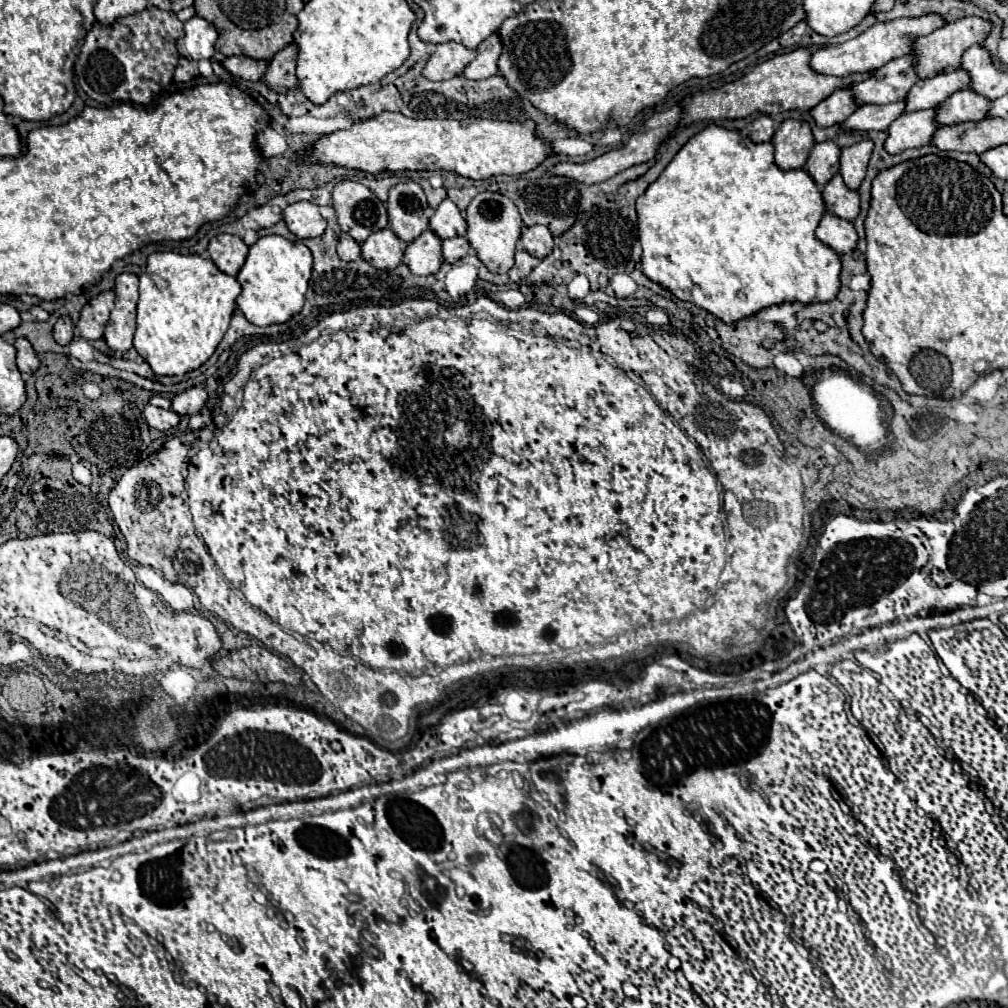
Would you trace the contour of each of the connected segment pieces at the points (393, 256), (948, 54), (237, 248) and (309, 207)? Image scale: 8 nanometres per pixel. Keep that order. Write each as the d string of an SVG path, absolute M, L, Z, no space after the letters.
M382 229L362 243L362 257L378 269L396 269L404 257L404 243L390 229Z
M964 17L954 23L946 23L944 27L932 31L930 35L916 37L916 41L912 41L912 57L916 59L914 69L918 79L928 79L928 77L936 77L938 73L956 71L960 67L960 57L964 49L982 43L990 29L992 29L990 21L984 21L980 17Z
M218 235L218 237L210 239L208 253L210 253L210 259L214 261L214 265L222 273L234 277L234 275L238 275L240 267L246 261L248 247L236 235Z
M298 201L284 209L284 223L298 239L320 237L326 229L326 219L320 215L318 205L310 201Z

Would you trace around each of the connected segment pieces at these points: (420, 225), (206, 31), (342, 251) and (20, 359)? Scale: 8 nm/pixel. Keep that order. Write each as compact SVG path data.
M414 181L398 183L390 189L388 197L388 221L390 229L404 241L414 241L424 229L428 229L430 207L422 187Z
M192 17L184 23L184 37L176 39L176 49L182 57L188 55L192 61L200 59L212 59L216 49L214 43L218 39L218 33L212 23L208 23L202 17Z
M346 233L340 237L338 257L342 261L356 261L356 259L360 259L360 245L352 237L348 237Z
M16 339L14 341L14 347L16 347L16 367L20 369L20 373L24 375L30 375L38 369L40 361L32 349L32 345L26 341L26 339Z

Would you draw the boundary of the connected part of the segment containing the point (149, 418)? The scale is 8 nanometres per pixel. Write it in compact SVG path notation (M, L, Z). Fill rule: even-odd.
M146 405L144 407L144 419L150 427L158 429L158 431L168 431L172 427L178 425L180 421L180 415L172 409L160 409L160 407L154 407L154 405Z

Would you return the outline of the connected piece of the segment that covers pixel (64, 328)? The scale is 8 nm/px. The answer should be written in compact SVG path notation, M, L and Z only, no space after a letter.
M60 317L54 325L54 339L58 345L68 345L74 337L74 325L70 317Z

